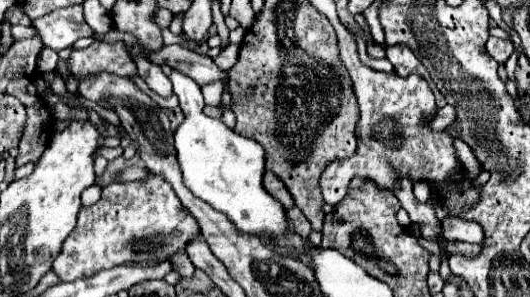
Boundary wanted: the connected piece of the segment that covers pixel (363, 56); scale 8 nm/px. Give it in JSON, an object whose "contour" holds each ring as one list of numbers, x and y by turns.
{"contour":[[351,31,351,33,357,42,358,57,360,57,360,61,364,65,368,65,372,69,378,69,378,71,394,71,394,67,392,67,392,63,388,59,372,59,372,57,368,57,365,40,356,32]]}

